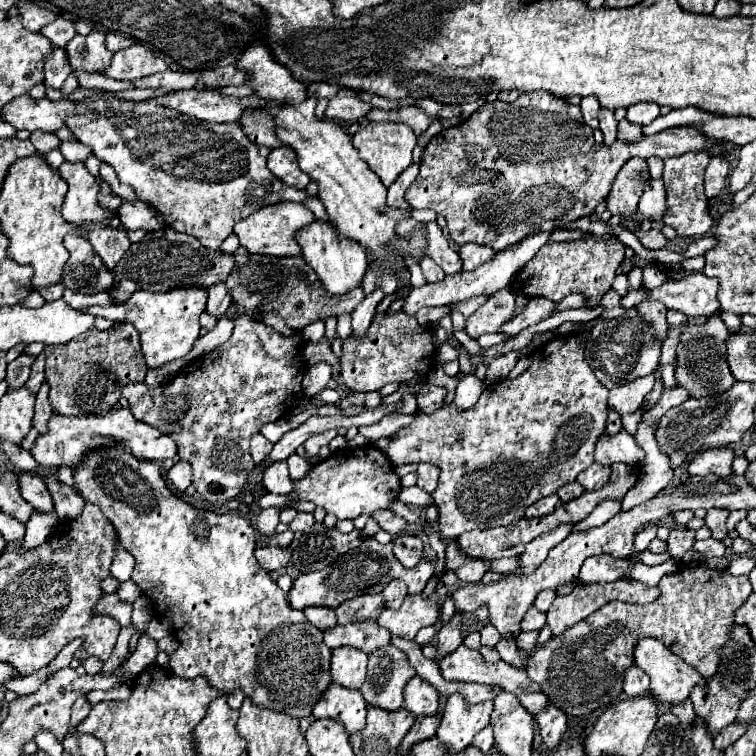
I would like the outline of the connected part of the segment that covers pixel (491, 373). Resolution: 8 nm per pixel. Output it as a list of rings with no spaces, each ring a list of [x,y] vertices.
[[[510,351],[510,353],[506,353],[506,355],[494,357],[494,359],[488,363],[488,371],[486,371],[486,383],[506,379],[506,377],[508,377],[508,373],[512,371],[514,359],[518,359],[518,351]]]

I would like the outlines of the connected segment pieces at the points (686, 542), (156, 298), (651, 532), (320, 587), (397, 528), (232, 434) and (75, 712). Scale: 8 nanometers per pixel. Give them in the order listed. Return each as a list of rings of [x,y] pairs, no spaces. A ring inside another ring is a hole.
[[[672,529],[668,539],[666,539],[666,553],[672,557],[672,559],[680,559],[688,549],[692,549],[694,545],[694,531],[692,529]]]
[[[186,287],[186,289],[172,289],[166,293],[160,291],[136,291],[128,301],[118,305],[94,305],[88,309],[82,309],[92,315],[106,317],[110,321],[128,321],[132,323],[140,333],[140,345],[142,355],[148,367],[158,369],[174,359],[186,357],[192,349],[194,341],[200,335],[200,313],[206,309],[208,291],[200,287]]]
[[[651,525],[636,534],[634,539],[634,548],[636,551],[644,551],[648,548],[650,541],[657,536],[657,529],[657,525]]]
[[[366,537],[366,541],[360,547],[352,549],[352,553],[346,553],[344,557],[338,557],[332,565],[324,567],[322,571],[298,575],[298,579],[294,579],[292,589],[288,593],[288,601],[292,609],[306,609],[310,605],[324,605],[334,609],[338,603],[348,601],[360,593],[382,593],[382,589],[392,579],[404,581],[408,585],[408,595],[416,595],[422,593],[422,589],[434,577],[434,573],[436,567],[432,561],[422,559],[420,565],[406,569],[404,565],[400,565],[400,561],[396,561],[392,553],[392,543],[382,545],[374,537]]]
[[[376,511],[372,513],[372,519],[388,533],[396,535],[396,533],[402,533],[406,529],[406,521],[402,517],[398,517],[396,513],[392,511]]]
[[[240,315],[234,319],[232,337],[218,345],[214,351],[190,363],[182,369],[174,379],[146,387],[146,383],[130,383],[122,389],[122,397],[128,401],[130,411],[142,423],[148,423],[162,433],[168,433],[174,441],[178,441],[180,459],[190,461],[194,469],[194,487],[196,491],[210,503],[230,501],[238,497],[248,485],[250,473],[254,469],[254,461],[250,457],[250,437],[258,433],[266,423],[272,423],[284,415],[288,415],[302,399],[304,389],[302,380],[307,369],[301,358],[302,341],[294,337],[285,337],[274,331],[272,327],[254,321],[248,315]],[[160,401],[168,403],[166,419],[160,419]]]
[[[80,697],[80,701],[76,701],[76,705],[72,707],[72,725],[70,725],[70,729],[76,725],[76,723],[80,723],[80,721],[84,721],[86,717],[88,717],[88,713],[90,713],[90,703],[86,701],[86,697]]]

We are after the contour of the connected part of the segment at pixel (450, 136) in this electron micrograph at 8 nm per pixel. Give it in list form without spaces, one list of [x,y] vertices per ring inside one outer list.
[[[548,91],[522,93],[516,101],[494,101],[482,105],[472,117],[456,127],[438,133],[424,149],[420,161],[420,175],[406,191],[406,201],[412,209],[432,209],[444,215],[450,237],[456,245],[478,243],[488,245],[494,251],[502,251],[526,235],[552,231],[568,221],[594,213],[594,207],[606,199],[610,185],[614,183],[618,169],[632,157],[672,157],[690,149],[706,149],[708,143],[718,143],[724,155],[732,155],[734,145],[728,141],[712,141],[700,137],[694,129],[668,129],[652,137],[642,137],[636,143],[616,141],[610,147],[594,143],[592,127],[578,121],[578,105],[568,105]]]

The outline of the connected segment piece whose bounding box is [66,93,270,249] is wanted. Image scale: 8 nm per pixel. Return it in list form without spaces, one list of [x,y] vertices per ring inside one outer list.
[[[106,93],[98,99],[84,99],[84,105],[86,113],[68,117],[66,127],[80,143],[88,145],[100,161],[112,165],[118,179],[130,185],[140,201],[164,215],[166,227],[196,237],[208,249],[220,249],[222,241],[240,219],[246,219],[256,209],[270,203],[270,199],[258,199],[256,187],[248,179],[248,157],[260,155],[256,145],[240,129],[240,123],[208,123],[158,103],[124,101],[114,97],[114,93]]]

